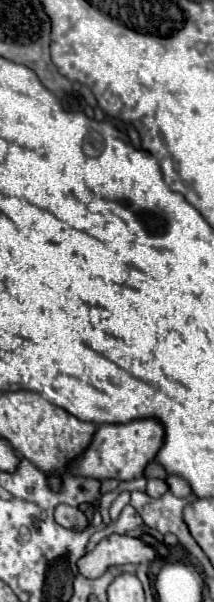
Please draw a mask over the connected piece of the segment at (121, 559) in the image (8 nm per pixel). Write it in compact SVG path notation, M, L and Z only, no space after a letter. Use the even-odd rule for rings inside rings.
M111 534L103 538L93 552L81 558L79 570L81 574L85 574L85 578L99 578L113 564L143 564L153 562L155 558L155 548L145 544L141 538L133 538L127 534Z

